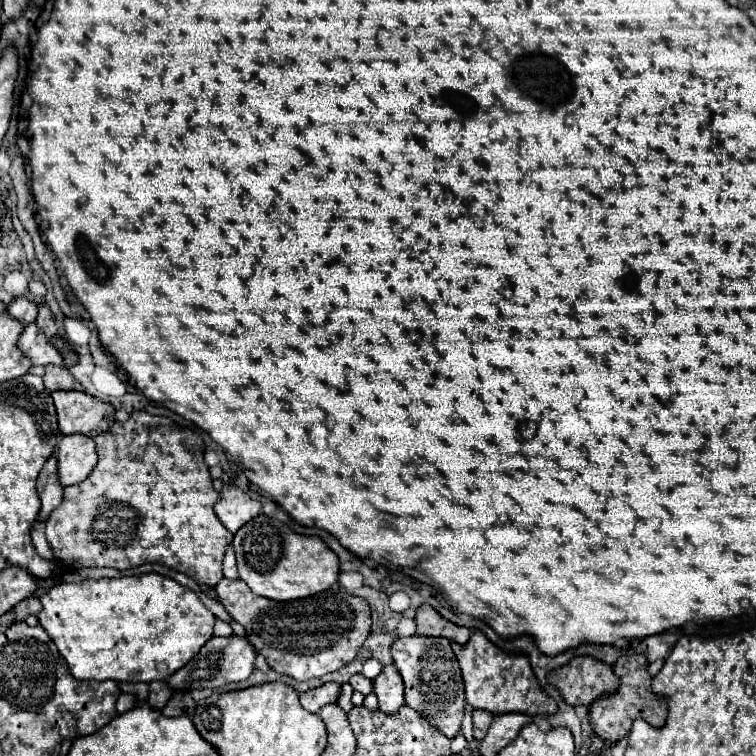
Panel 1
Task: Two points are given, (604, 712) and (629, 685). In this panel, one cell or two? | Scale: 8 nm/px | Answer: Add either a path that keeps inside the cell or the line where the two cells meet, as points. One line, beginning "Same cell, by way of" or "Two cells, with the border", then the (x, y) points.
Same cell, by way of (623, 704)

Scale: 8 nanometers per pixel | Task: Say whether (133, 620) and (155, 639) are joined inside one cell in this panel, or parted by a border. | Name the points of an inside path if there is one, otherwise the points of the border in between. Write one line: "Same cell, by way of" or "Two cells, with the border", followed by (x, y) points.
Same cell, by way of (142, 630)

